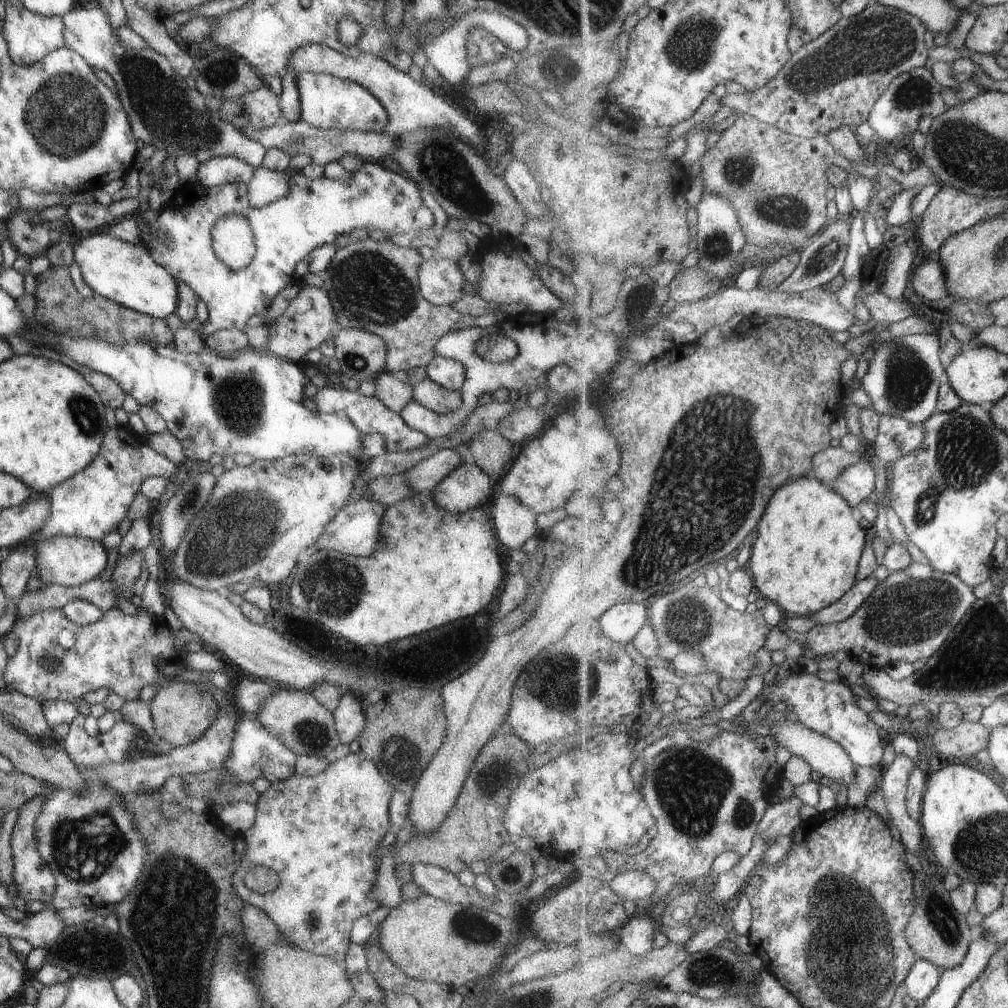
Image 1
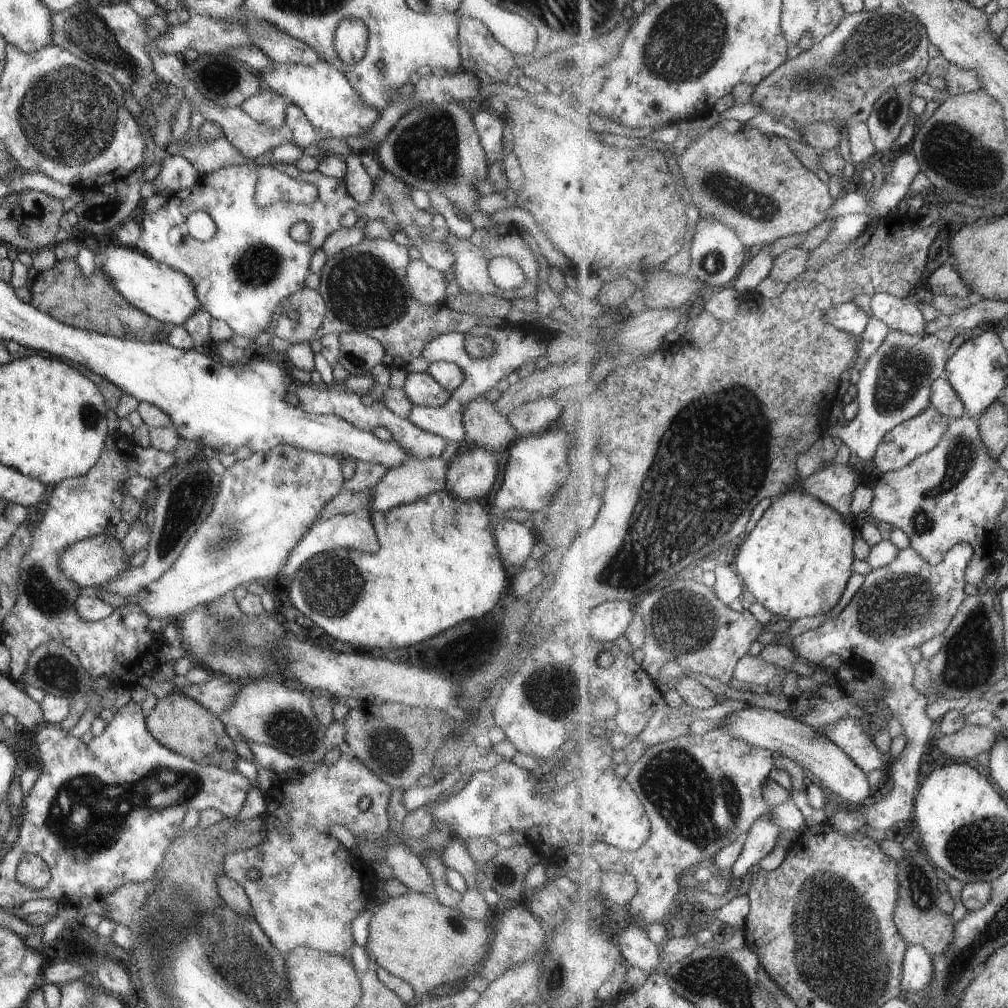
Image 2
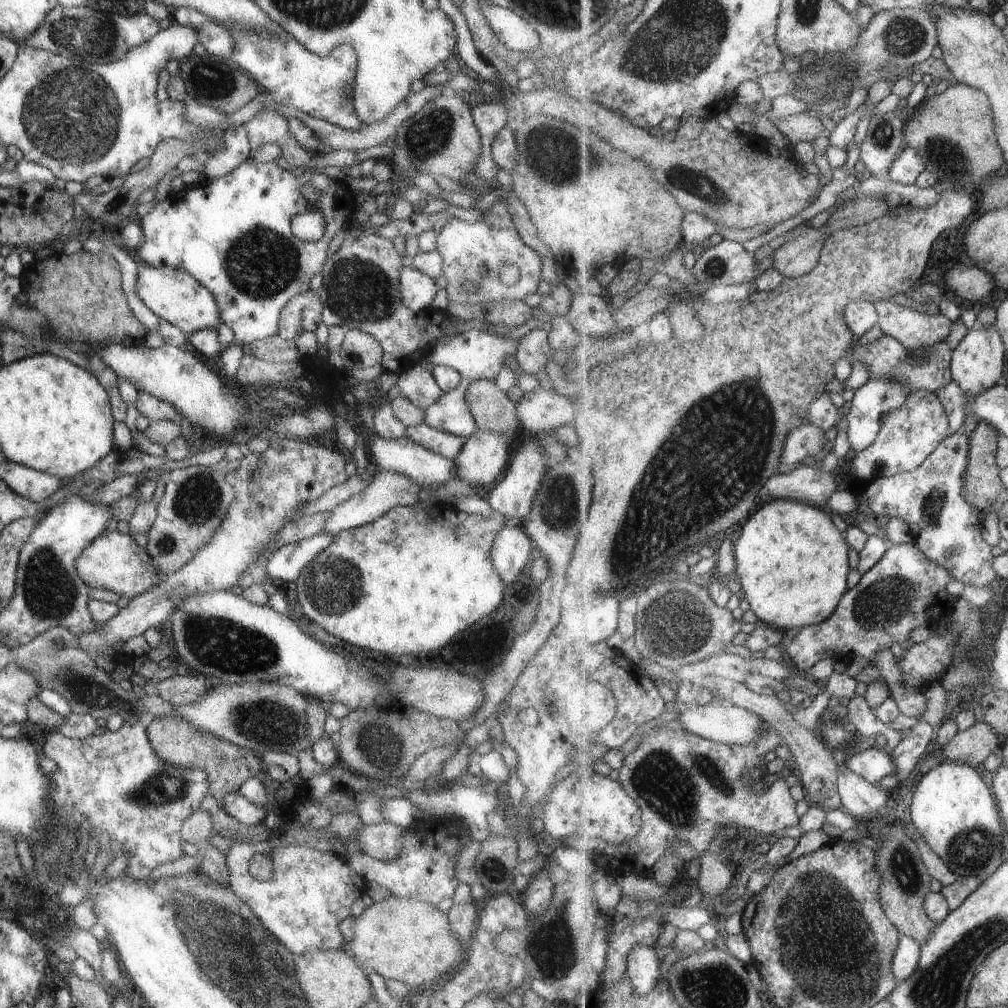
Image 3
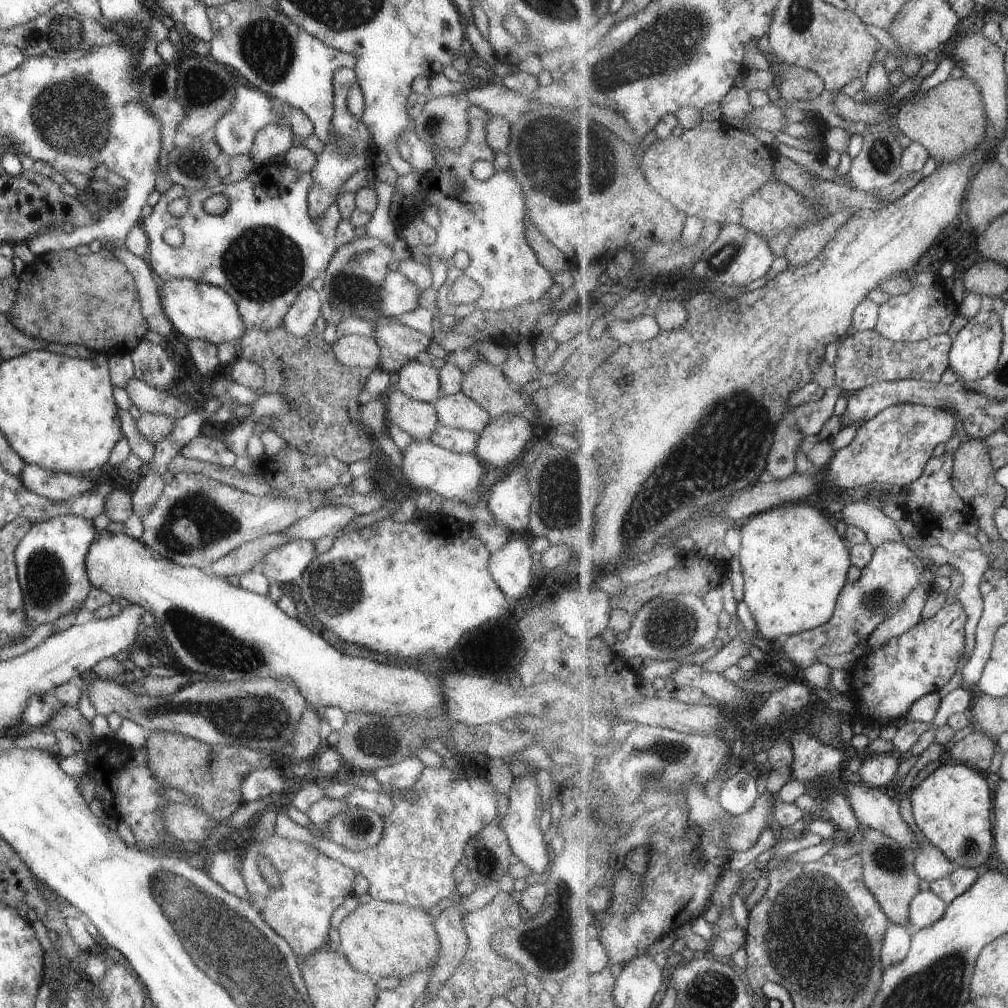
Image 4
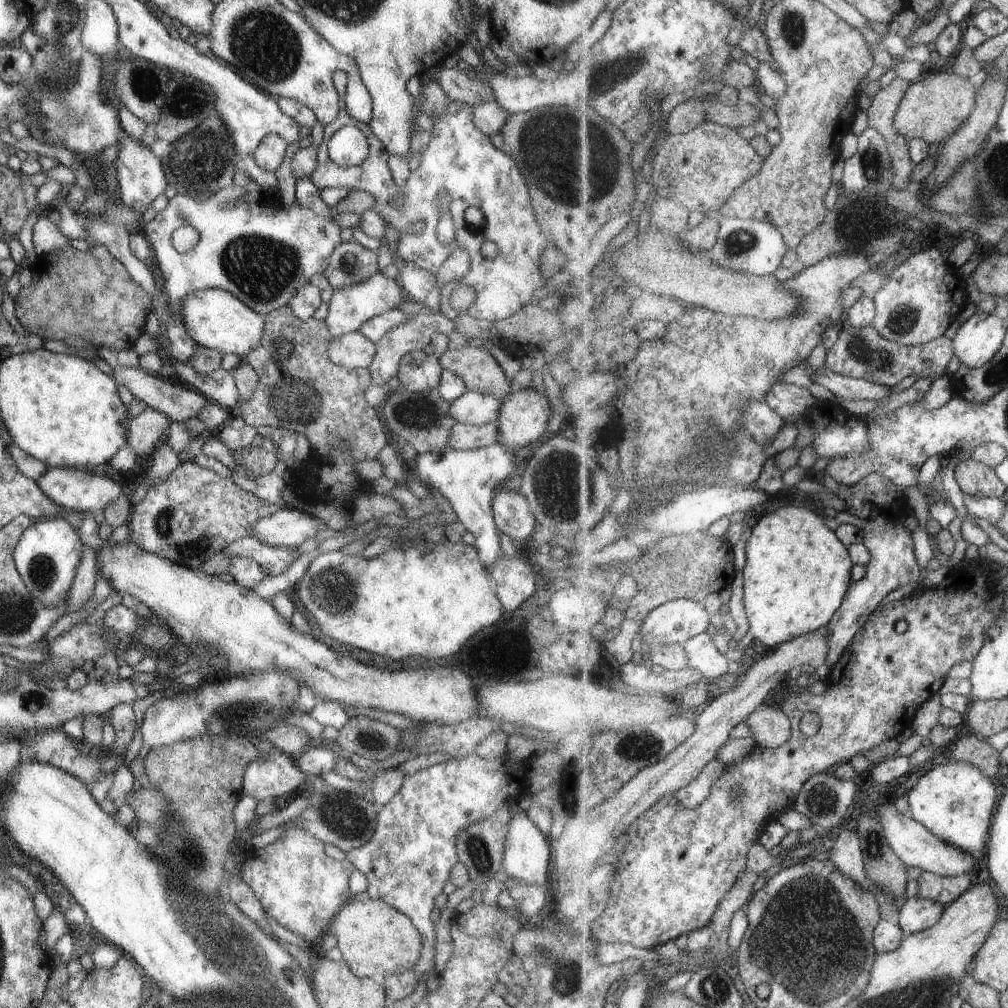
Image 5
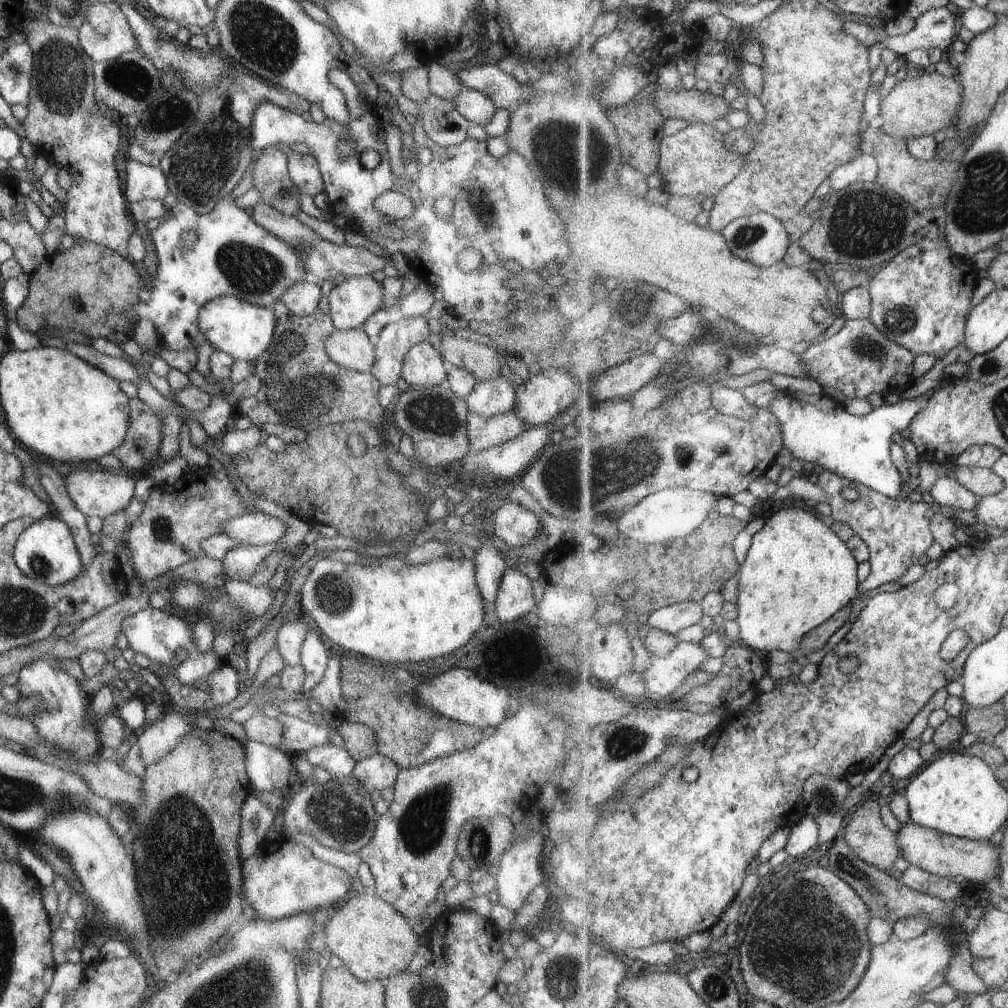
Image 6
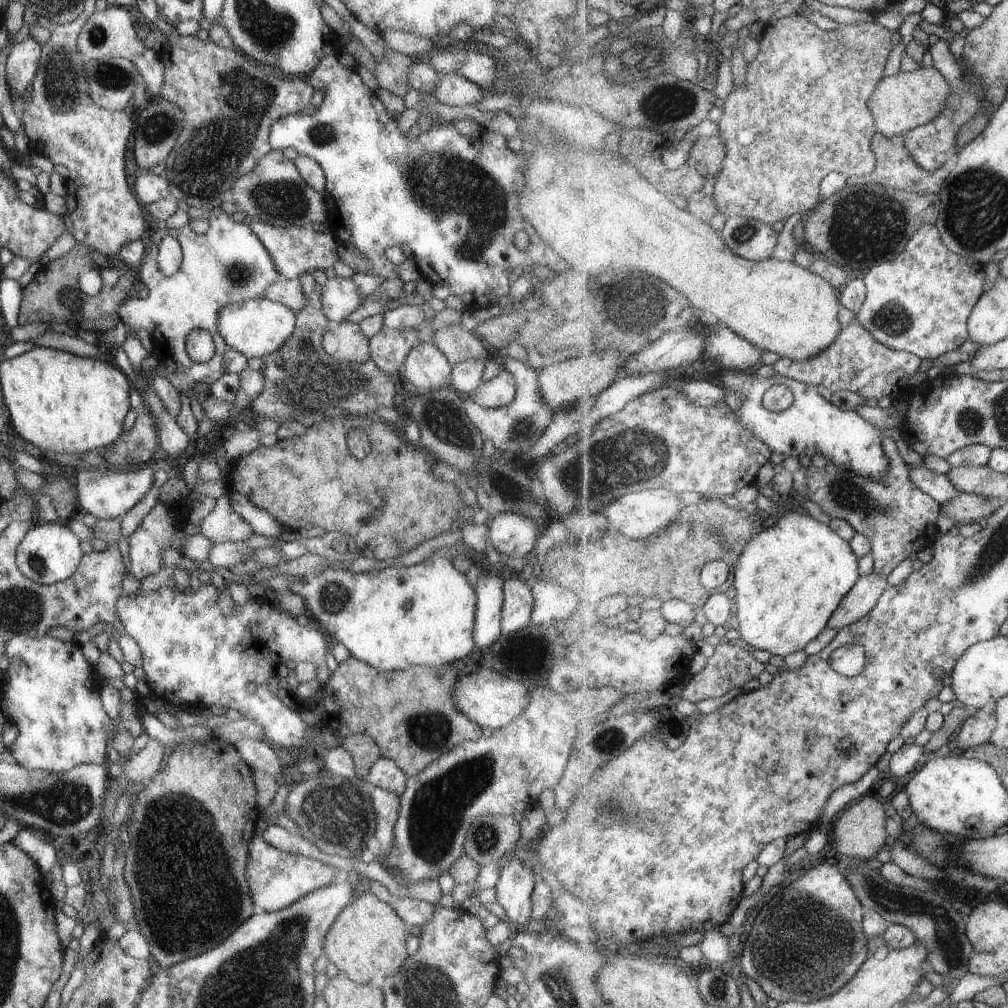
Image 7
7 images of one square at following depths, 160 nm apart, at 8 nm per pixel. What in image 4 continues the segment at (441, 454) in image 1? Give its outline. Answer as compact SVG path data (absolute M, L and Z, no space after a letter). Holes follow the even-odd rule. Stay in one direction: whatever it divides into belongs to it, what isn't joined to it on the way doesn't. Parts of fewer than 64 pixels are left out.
M325 505L298 518L291 526L282 530L290 540L303 539L319 543L328 534L339 534L355 515L348 505Z

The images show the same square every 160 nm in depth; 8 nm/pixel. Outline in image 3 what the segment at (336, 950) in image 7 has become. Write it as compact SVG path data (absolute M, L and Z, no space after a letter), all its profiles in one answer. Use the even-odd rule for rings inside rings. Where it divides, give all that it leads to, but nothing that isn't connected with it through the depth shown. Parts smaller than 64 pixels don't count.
M389 896L373 901L354 918L351 938L343 946L361 970L377 973L384 979L395 979L417 991L443 972L453 970L461 962L461 945L450 935L446 914L436 905L407 897Z

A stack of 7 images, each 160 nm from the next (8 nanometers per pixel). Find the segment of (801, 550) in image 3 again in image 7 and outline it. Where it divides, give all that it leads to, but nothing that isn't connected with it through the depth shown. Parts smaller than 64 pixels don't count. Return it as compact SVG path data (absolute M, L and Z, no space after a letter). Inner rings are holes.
M759 491L754 502L758 511L775 516L779 520L752 538L736 562L733 590L740 642L752 649L767 650L774 656L789 656L799 650L806 651L807 646L825 630L830 616L833 616L862 576L861 558L852 549L850 541L836 533L831 525L826 526L814 520L806 512L779 514L777 503L764 492Z

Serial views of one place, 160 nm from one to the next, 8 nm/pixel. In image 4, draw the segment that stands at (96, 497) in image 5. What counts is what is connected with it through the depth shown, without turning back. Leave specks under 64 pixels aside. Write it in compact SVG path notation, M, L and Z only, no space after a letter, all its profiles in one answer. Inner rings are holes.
M27 464L21 467L17 478L29 492L52 501L68 499L87 492L96 485L86 475L53 472L37 465Z

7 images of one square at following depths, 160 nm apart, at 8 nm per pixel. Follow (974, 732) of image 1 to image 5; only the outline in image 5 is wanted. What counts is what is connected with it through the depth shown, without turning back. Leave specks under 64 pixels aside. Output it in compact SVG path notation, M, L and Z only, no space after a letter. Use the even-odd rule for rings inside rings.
M963 736L950 747L951 756L964 763L979 767L985 776L993 778L1002 764L1001 753L997 752L987 739L981 736Z

